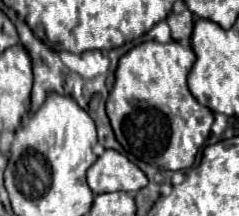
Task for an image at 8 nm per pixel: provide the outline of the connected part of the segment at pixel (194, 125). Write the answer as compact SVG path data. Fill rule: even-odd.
M142 42L118 60L116 82L106 102L106 114L110 118L116 140L128 154L166 170L186 170L194 164L196 154L210 136L210 128L214 122L214 114L206 106L198 104L188 90L186 76L194 62L196 62L194 50L188 50L178 42L168 42L168 44Z

